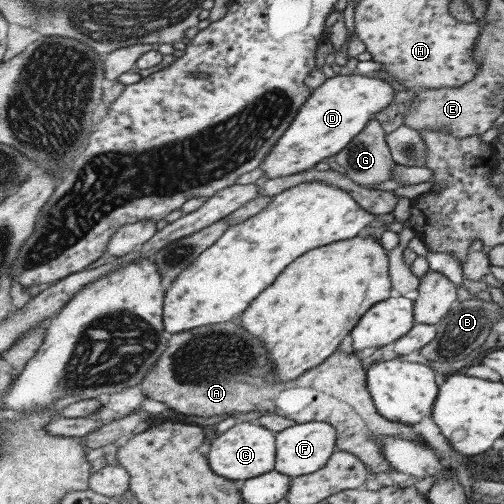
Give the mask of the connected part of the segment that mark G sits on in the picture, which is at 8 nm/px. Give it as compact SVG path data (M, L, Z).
M369 119L363 130L355 135L355 138L351 139L337 155L333 155L333 160L343 168L343 175L365 188L371 188L372 184L379 184L389 179L395 162L390 156L385 135L377 119Z

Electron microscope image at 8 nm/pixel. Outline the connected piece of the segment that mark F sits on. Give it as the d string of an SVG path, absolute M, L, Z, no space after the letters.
M311 421L305 424L295 424L292 428L277 433L276 444L278 446L278 455L275 470L295 478L309 475L326 466L326 461L334 455L333 448L337 444L337 434L333 430L333 426L326 424L326 422Z

